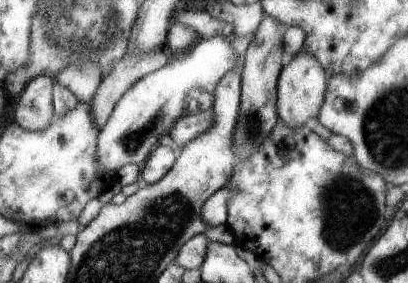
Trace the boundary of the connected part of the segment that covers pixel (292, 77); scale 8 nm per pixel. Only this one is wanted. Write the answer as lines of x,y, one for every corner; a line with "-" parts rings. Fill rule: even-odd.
301,51
286,63
277,81
277,112
289,128
301,128
316,123
325,100
328,77
322,64
309,53

